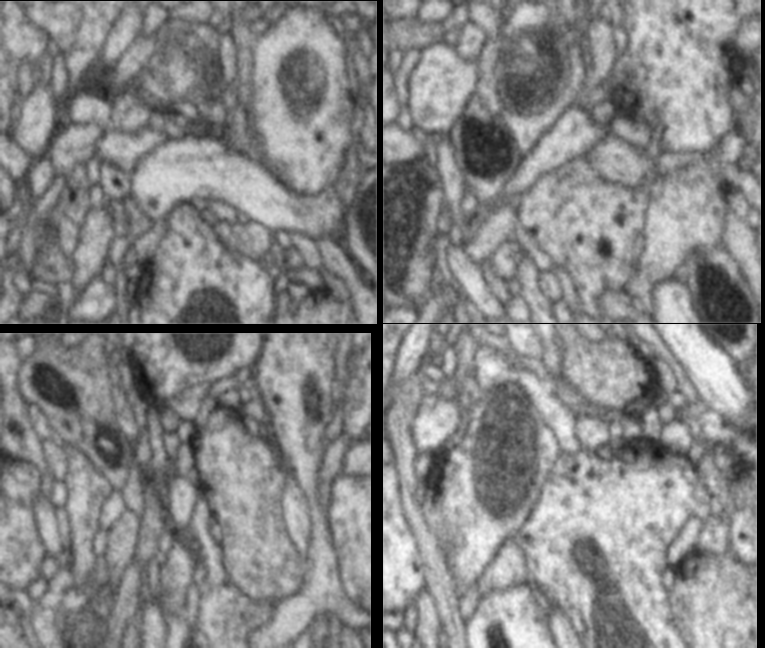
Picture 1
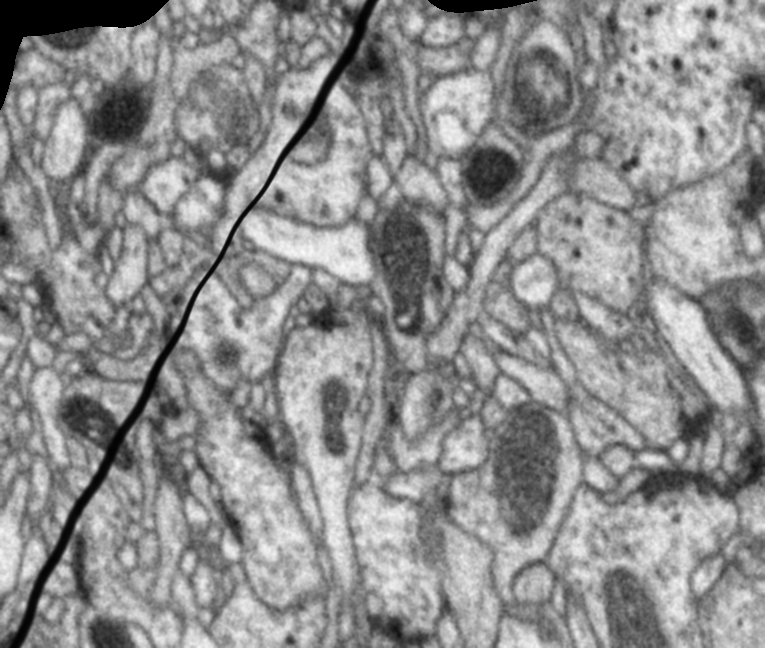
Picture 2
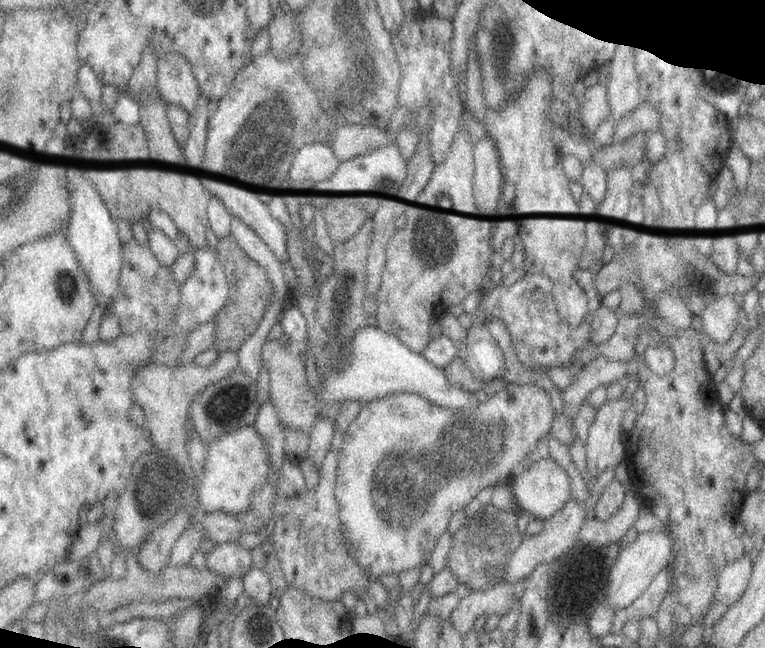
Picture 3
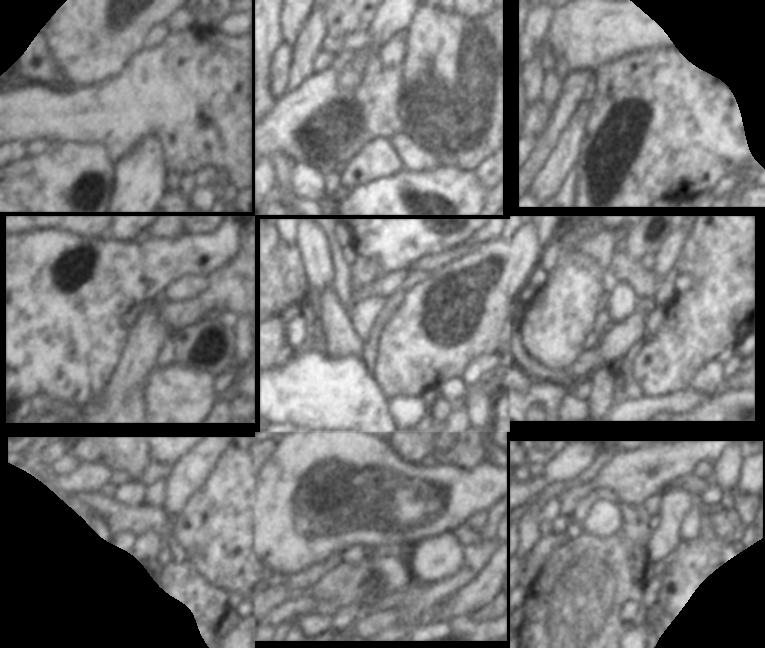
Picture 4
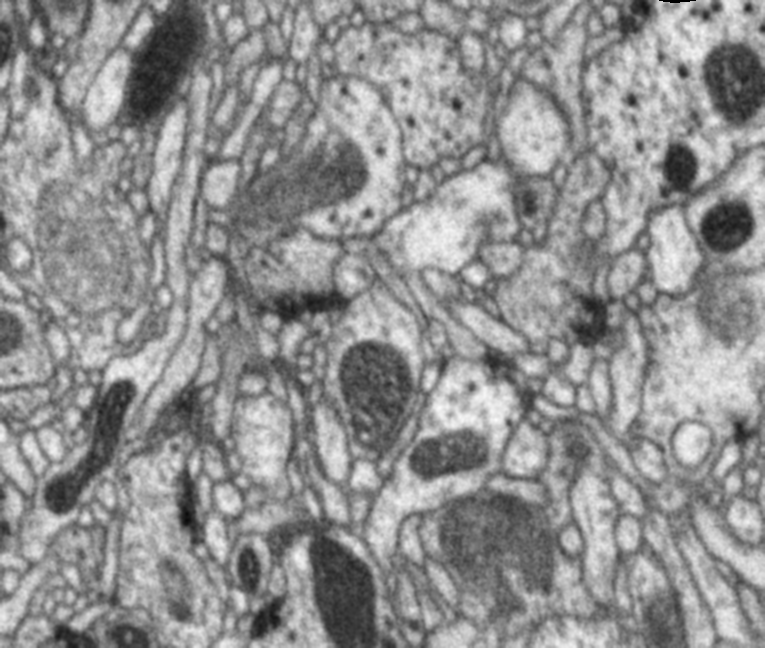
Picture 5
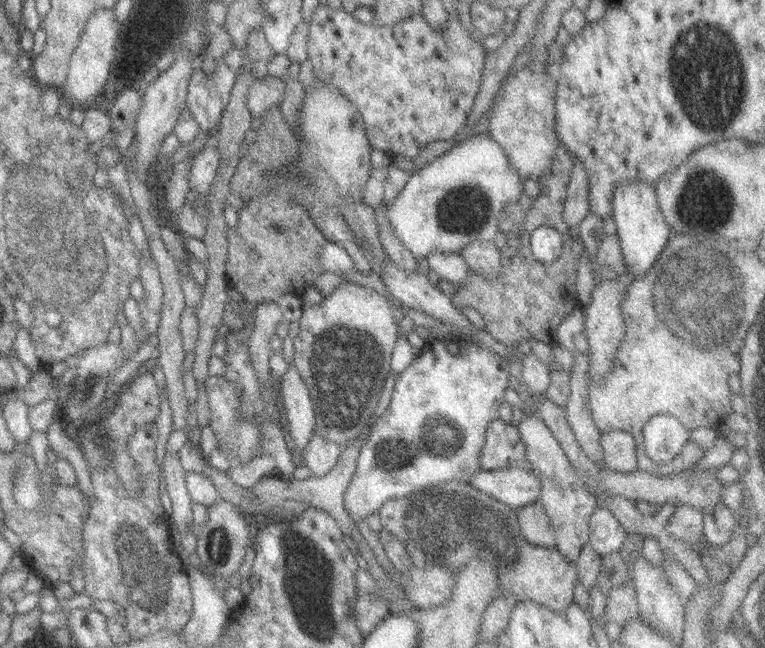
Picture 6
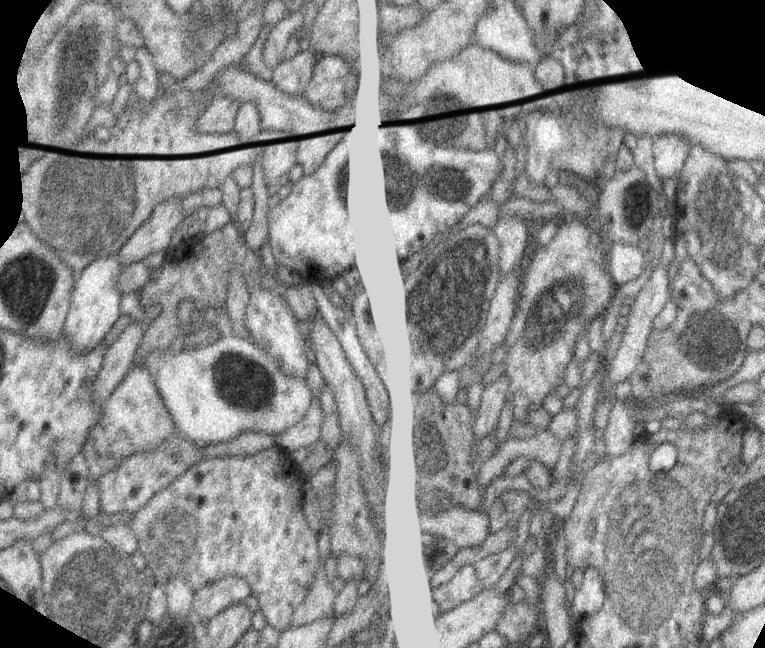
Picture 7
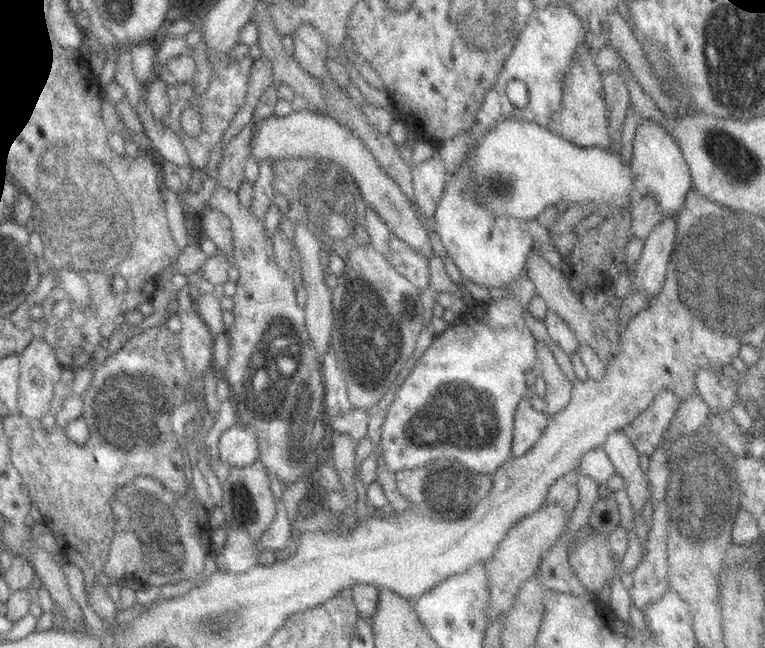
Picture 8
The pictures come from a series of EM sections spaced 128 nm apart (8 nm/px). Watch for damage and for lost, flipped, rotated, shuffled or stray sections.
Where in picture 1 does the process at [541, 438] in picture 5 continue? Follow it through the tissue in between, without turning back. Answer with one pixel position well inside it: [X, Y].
[437, 419]

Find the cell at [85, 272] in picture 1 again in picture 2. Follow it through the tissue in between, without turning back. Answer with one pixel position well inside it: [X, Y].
[129, 275]

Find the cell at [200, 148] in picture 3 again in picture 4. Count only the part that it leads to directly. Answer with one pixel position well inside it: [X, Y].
[313, 35]

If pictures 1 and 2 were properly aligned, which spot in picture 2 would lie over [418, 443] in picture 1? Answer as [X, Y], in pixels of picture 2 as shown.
[438, 474]

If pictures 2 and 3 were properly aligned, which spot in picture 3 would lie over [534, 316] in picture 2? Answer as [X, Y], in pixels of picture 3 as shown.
[222, 253]

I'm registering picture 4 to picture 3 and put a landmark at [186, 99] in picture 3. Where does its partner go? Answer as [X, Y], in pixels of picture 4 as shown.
[298, 48]

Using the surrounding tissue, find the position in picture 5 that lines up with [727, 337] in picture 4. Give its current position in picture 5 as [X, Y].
[124, 543]

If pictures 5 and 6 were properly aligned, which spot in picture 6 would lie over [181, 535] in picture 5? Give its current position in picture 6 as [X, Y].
[150, 524]

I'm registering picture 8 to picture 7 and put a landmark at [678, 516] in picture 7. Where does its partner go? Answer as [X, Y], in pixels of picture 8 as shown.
[72, 250]

